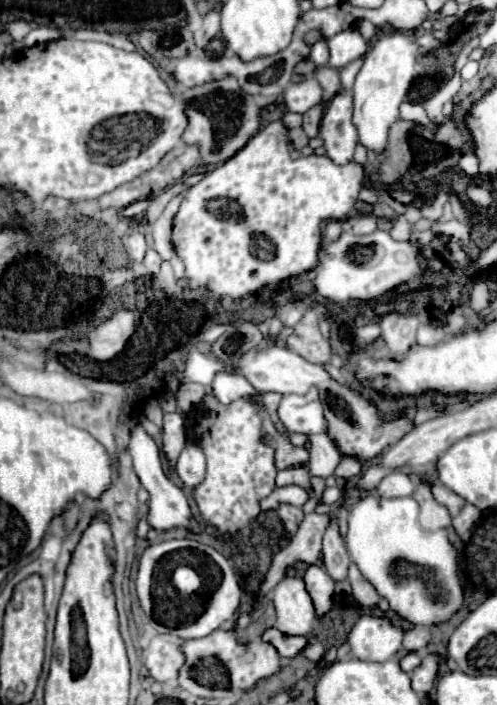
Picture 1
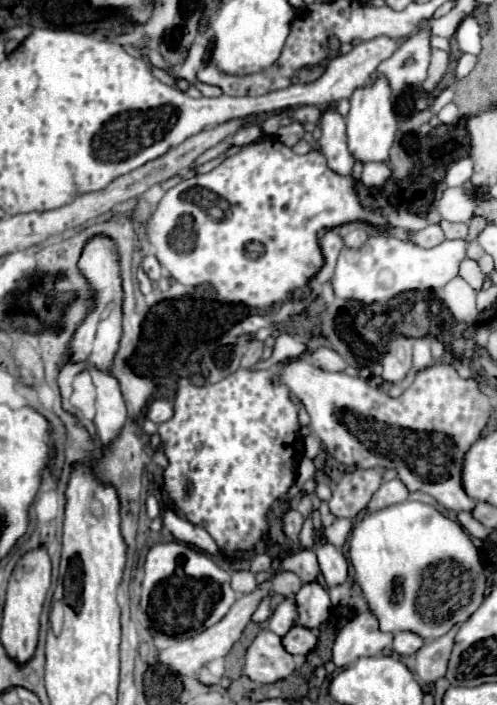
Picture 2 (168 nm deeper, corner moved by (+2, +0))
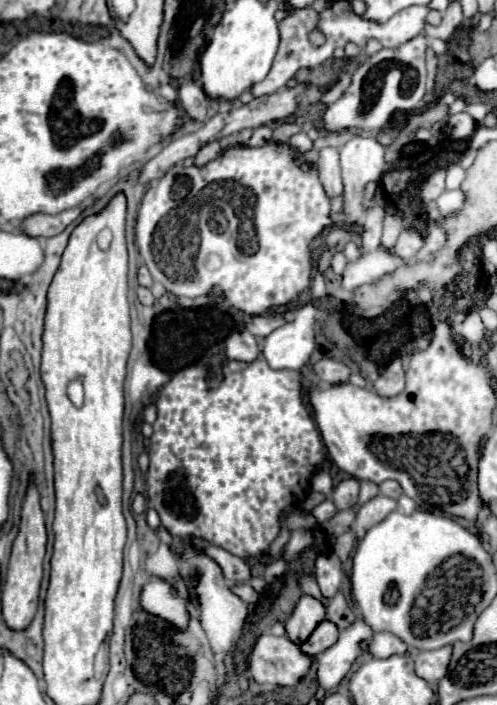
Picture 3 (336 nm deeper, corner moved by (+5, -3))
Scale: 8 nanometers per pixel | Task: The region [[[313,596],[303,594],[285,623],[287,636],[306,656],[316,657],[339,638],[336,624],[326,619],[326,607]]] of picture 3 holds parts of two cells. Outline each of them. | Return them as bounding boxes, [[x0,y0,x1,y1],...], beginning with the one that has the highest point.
[[285,594,326,644],[299,620,339,658]]

